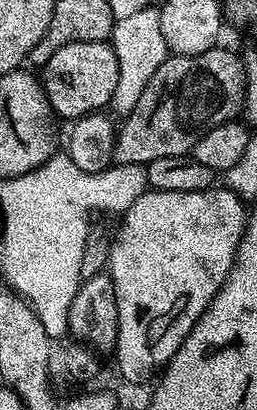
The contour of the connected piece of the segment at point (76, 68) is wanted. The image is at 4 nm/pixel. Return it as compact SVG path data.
M76 42L58 48L39 77L54 115L78 120L112 103L115 84L119 84L119 60L109 42Z

